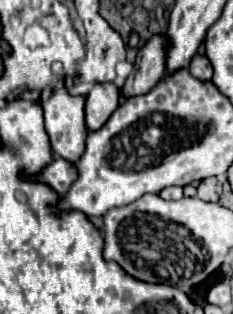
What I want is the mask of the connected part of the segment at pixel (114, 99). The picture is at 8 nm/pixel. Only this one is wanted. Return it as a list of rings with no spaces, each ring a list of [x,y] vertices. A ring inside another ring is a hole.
[[[112,82],[92,86],[84,104],[86,130],[94,132],[102,128],[102,124],[106,124],[106,120],[118,108],[118,100],[120,100],[120,90]]]

